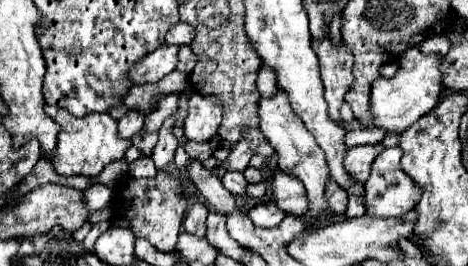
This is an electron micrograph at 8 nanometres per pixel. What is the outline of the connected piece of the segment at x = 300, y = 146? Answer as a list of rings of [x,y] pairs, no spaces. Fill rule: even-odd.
[[[277,88],[275,94],[271,98],[259,98],[257,102],[259,106],[259,118],[261,118],[261,132],[265,134],[265,138],[273,144],[273,148],[277,150],[279,156],[279,168],[285,174],[295,176],[297,180],[301,180],[305,184],[307,190],[307,198],[309,198],[309,214],[307,214],[307,226],[313,226],[319,220],[327,218],[325,212],[325,184],[329,180],[329,168],[325,164],[325,154],[323,150],[317,146],[315,138],[309,134],[309,130],[305,128],[303,120],[293,112],[293,108],[289,106],[287,94],[285,90]]]

